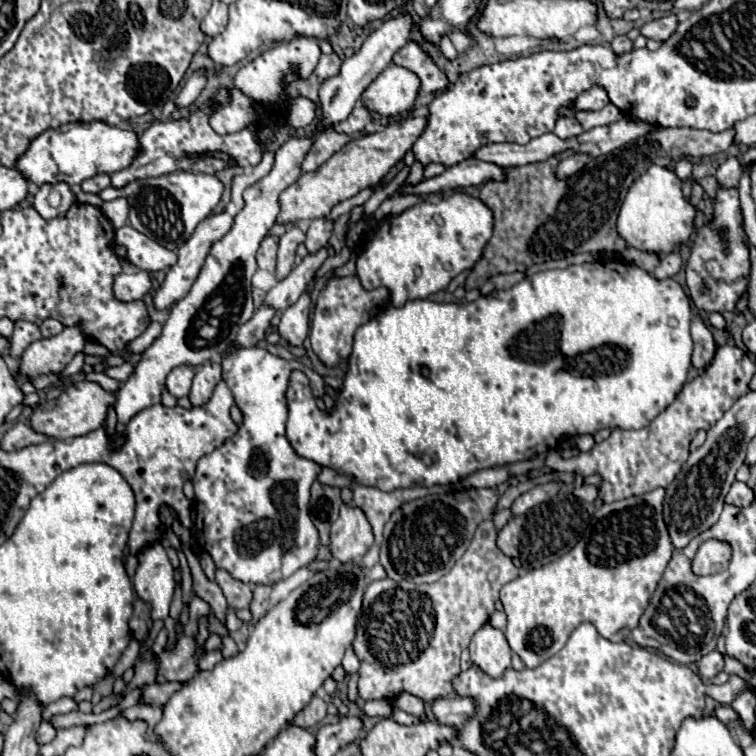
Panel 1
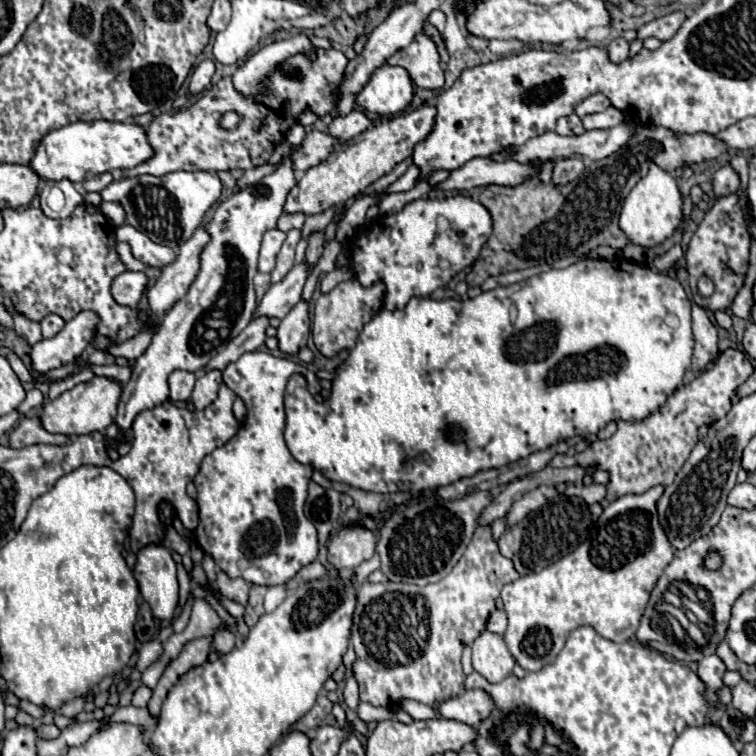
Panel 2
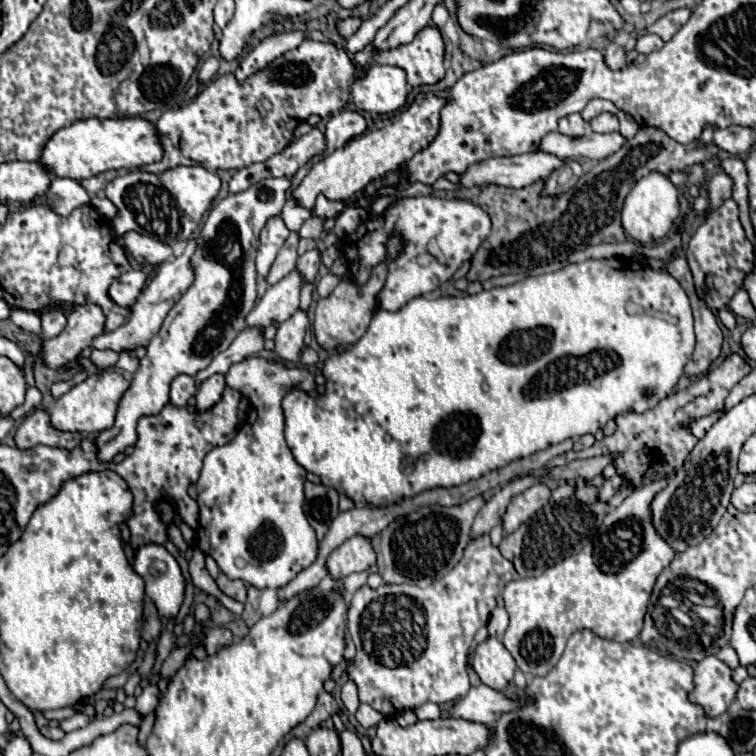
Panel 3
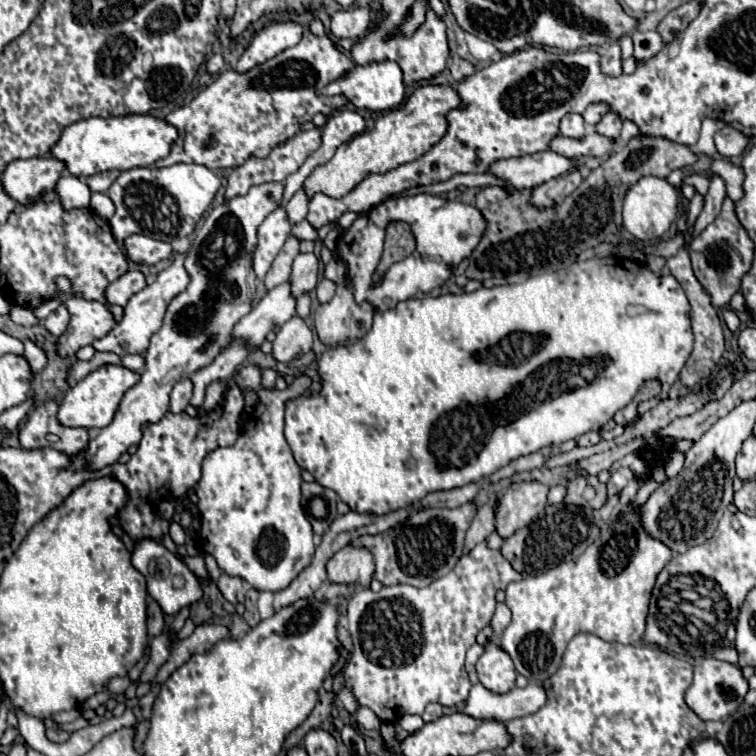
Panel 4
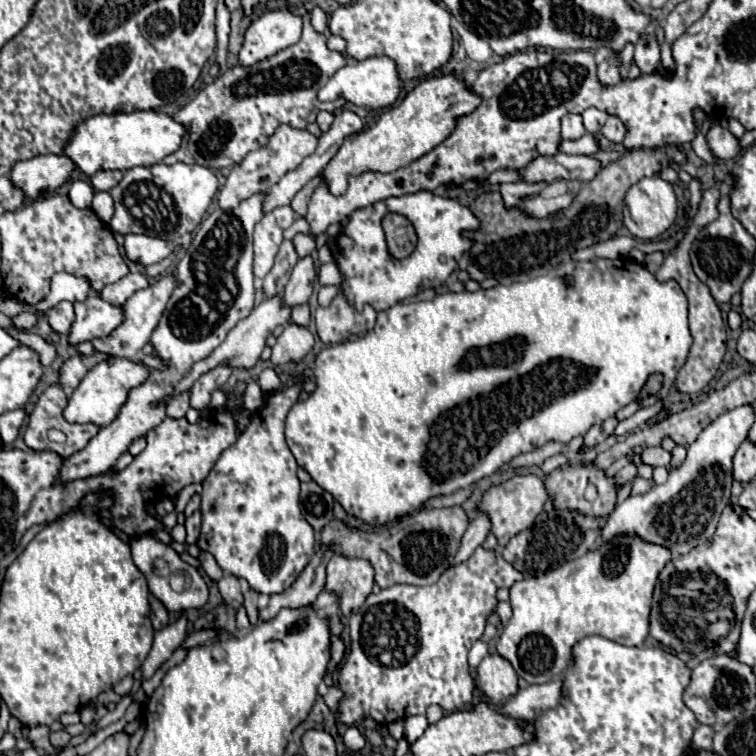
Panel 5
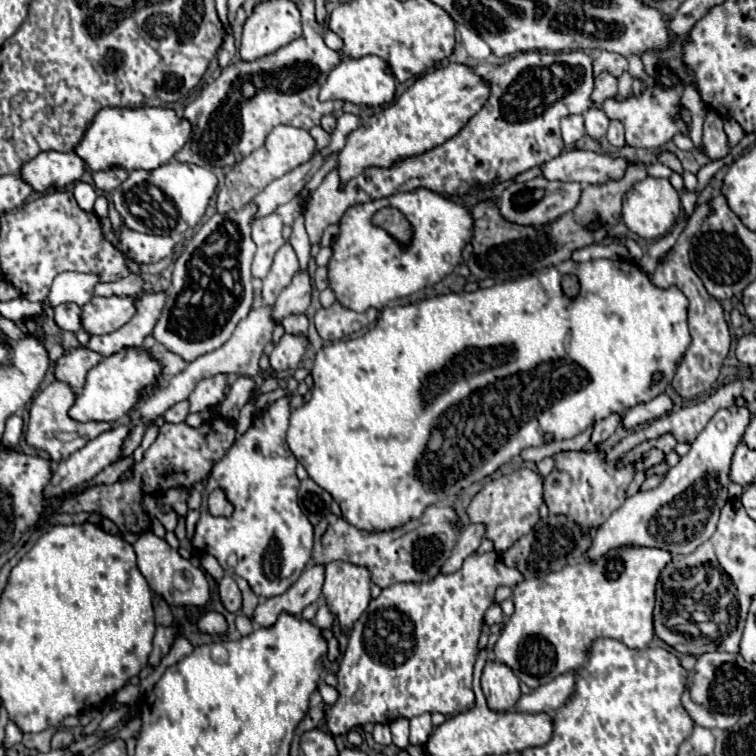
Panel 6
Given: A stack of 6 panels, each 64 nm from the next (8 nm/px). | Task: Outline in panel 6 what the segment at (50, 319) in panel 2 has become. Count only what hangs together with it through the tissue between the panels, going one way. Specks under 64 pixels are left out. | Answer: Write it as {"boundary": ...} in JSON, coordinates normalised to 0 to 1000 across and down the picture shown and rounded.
{"boundary":[[[79,402],[71,407],[71,423],[82,437],[103,439],[106,437],[106,405],[103,402]]]}

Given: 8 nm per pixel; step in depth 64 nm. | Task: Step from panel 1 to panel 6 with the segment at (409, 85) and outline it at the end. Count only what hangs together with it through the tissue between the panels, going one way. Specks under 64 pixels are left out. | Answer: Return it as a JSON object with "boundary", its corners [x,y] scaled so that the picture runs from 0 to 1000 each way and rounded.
{"boundary":[[[479,74],[471,79],[452,79],[444,90],[437,93],[431,111],[423,119],[423,132],[460,132],[466,138],[503,140],[521,130],[524,108],[511,90],[511,82],[500,74]]]}

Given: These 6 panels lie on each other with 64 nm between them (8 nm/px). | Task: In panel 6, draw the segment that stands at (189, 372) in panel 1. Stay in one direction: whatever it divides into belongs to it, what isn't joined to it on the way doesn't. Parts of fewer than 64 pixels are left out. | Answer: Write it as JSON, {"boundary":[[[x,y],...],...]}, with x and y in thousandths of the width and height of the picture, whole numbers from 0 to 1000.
{"boundary":[[[235,532],[233,537],[228,537],[228,540],[217,548],[217,556],[225,558],[225,561],[238,561],[238,558],[246,556],[249,545],[251,545],[251,542],[249,542],[249,532]]]}

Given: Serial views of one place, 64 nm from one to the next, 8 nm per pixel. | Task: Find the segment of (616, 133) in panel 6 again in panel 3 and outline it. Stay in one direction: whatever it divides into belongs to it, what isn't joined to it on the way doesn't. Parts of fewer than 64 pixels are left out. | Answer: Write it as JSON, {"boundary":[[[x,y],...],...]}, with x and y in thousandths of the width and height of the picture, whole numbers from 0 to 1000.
{"boundary":[[[799,148],[794,153],[788,153],[783,161],[780,161],[783,172],[786,175],[817,175],[817,156],[807,148]]]}

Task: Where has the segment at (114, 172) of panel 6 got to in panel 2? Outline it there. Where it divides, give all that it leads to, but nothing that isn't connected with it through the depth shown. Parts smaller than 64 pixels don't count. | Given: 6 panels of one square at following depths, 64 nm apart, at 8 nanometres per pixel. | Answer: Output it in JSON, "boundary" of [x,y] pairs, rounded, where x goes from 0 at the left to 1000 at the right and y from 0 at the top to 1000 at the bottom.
{"boundary":[[[138,228],[138,230],[130,230],[130,233],[119,235],[119,238],[111,238],[108,246],[111,246],[114,254],[135,254],[138,246],[143,246],[146,241],[148,241],[148,230]]]}

